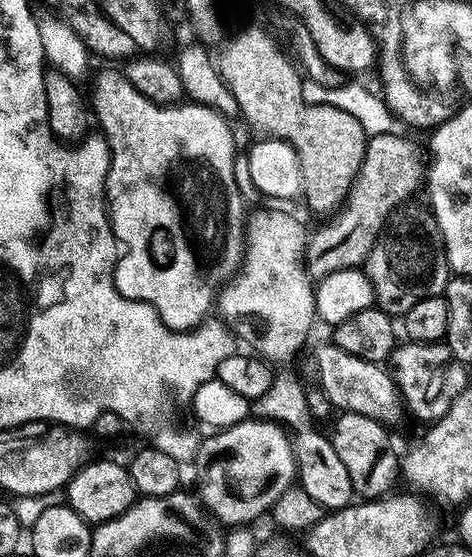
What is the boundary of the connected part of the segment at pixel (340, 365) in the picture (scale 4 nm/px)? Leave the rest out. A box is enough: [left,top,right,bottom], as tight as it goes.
[317,342,405,426]

